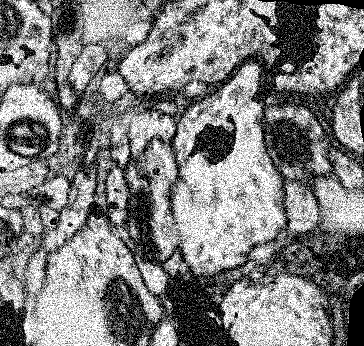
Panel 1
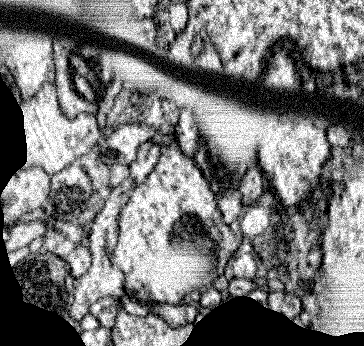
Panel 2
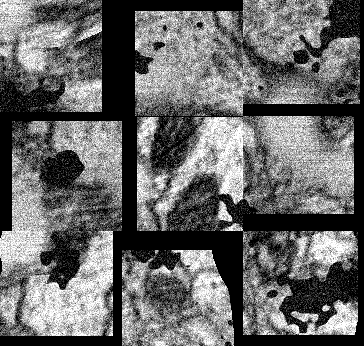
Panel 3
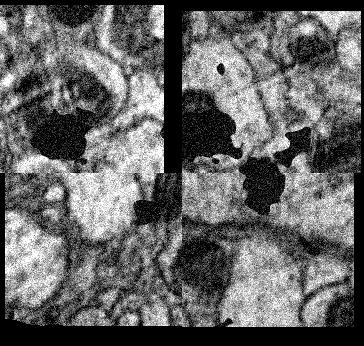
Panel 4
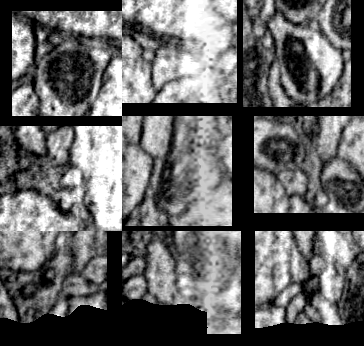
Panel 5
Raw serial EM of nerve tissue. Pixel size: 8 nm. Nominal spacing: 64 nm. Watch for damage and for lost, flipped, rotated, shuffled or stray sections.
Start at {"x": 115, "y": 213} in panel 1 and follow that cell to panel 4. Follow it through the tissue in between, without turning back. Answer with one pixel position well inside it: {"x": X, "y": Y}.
{"x": 200, "y": 19}

